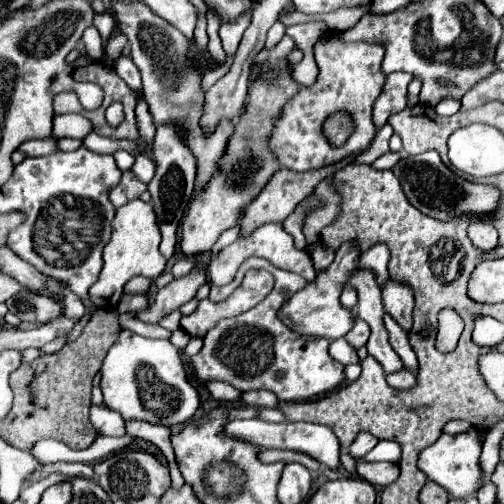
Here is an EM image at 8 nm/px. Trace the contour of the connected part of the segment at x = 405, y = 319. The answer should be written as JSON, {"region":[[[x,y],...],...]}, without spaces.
{"region":[[[388,280],[382,290],[382,302],[384,302],[384,312],[390,314],[404,330],[412,328],[414,296],[406,284]]]}

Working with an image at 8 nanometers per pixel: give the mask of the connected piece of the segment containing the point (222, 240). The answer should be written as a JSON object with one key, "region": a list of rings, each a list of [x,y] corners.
{"region":[[[238,220],[238,224],[231,229],[224,231],[219,239],[217,240],[216,244],[213,246],[211,250],[211,255],[215,256],[226,246],[232,244],[232,242],[236,241],[240,235],[240,220]]]}

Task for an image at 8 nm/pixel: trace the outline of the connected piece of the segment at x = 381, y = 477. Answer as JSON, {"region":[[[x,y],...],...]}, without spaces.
{"region":[[[356,458],[356,472],[360,478],[368,480],[370,484],[378,484],[378,486],[392,484],[400,474],[396,463],[366,462],[362,458]]]}

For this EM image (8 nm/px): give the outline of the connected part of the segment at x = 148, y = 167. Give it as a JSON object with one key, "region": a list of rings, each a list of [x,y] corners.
{"region":[[[138,156],[136,162],[134,162],[134,166],[132,166],[132,172],[134,172],[144,184],[148,184],[148,182],[152,180],[152,176],[156,174],[156,164],[154,164],[148,156]]]}

